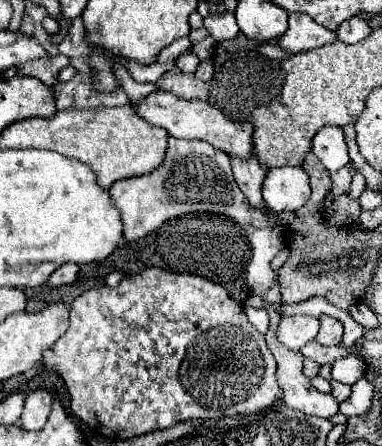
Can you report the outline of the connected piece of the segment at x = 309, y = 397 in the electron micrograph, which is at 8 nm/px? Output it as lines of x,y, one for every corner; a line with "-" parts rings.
267,309
267,311
269,311
269,317
271,317
271,325
269,325
269,331
267,331
265,339
267,339
267,345
269,345
275,361
277,361
277,383
279,383
279,387
283,389
283,403
285,403
287,407
291,407
291,409
297,409
297,411
305,413
305,415
317,415
317,417
327,417
327,419
331,419
335,413
339,413
339,403
337,403
337,399
333,399
333,395
321,393
321,391
317,391
317,389
313,389
313,387
309,385
309,379
301,373
301,367
303,367
303,363
299,361
299,359
303,359
301,353
299,353
299,351
289,351
287,347
281,347
281,345
273,339
273,335
275,335
275,325
279,323
281,315
275,313
273,309

